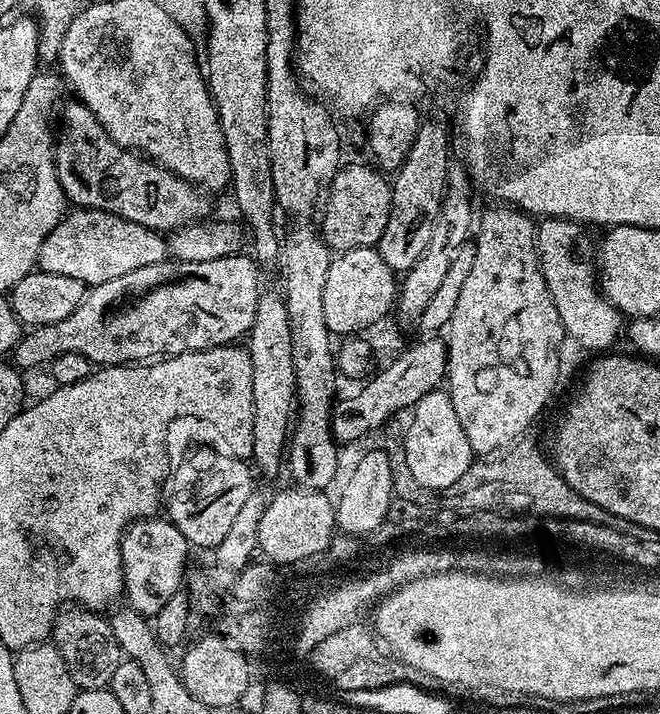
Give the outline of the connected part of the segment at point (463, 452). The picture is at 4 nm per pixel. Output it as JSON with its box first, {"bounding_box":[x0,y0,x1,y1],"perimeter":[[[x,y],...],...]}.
{"bounding_box":[408,390,474,489],"perimeter":[[[437,390],[417,402],[414,415],[408,428],[408,468],[421,489],[448,488],[474,465],[472,446],[458,414],[454,414],[454,402],[447,391]]]}

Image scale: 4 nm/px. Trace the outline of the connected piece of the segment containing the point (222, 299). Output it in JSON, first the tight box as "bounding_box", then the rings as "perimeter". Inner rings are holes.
{"bounding_box":[14,254,262,369],"perimeter":[[[237,254],[235,256],[227,256],[226,258],[214,258],[210,262],[194,262],[186,264],[183,262],[165,262],[163,264],[155,264],[154,266],[144,266],[142,270],[134,270],[130,274],[122,274],[122,278],[110,278],[110,282],[102,282],[101,284],[93,284],[87,289],[85,298],[80,305],[68,318],[62,319],[60,322],[54,322],[52,325],[42,325],[33,327],[27,334],[21,335],[19,344],[14,349],[14,364],[17,369],[36,368],[39,364],[47,365],[62,354],[82,354],[88,360],[91,360],[96,366],[111,366],[114,364],[130,364],[133,362],[148,362],[153,358],[171,358],[178,354],[186,354],[187,352],[204,352],[208,348],[223,348],[231,345],[239,338],[247,337],[252,330],[252,324],[256,321],[256,311],[262,295],[262,287],[260,288],[260,268],[251,255]]]}

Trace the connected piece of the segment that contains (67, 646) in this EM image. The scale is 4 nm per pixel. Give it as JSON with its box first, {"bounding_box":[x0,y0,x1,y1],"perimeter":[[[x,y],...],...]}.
{"bounding_box":[50,606,125,690],"perimeter":[[[68,606],[57,612],[56,620],[52,623],[50,643],[58,650],[58,654],[62,654],[62,662],[66,662],[66,670],[80,690],[109,687],[120,661],[125,659],[124,651],[118,646],[118,638],[114,638],[111,623],[90,608]]]}

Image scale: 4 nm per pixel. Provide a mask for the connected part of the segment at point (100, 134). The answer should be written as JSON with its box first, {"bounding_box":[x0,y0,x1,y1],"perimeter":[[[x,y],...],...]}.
{"bounding_box":[54,103,212,234],"perimeter":[[[71,103],[59,109],[58,131],[54,136],[56,173],[69,205],[102,210],[161,234],[171,234],[177,228],[207,217],[204,215],[211,210],[212,204],[201,189],[140,153],[118,146],[84,103]]]}

